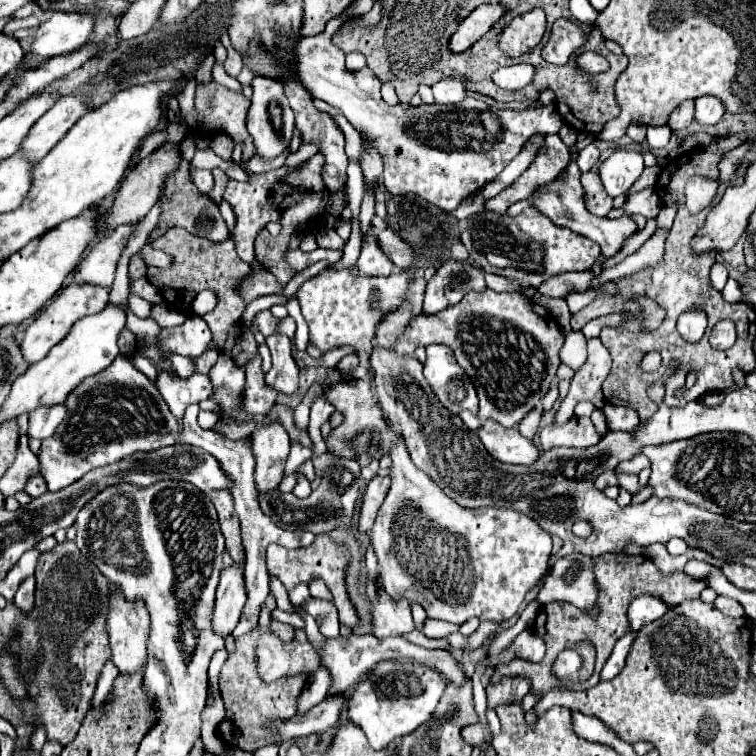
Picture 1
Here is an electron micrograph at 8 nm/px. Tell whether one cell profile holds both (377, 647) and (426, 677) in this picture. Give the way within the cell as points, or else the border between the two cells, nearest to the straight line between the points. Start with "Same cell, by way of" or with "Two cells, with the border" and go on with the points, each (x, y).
Two cells, with the border (370, 671), (378, 662), (384, 660), (409, 660), (440, 671), (444, 674), (445, 679)

